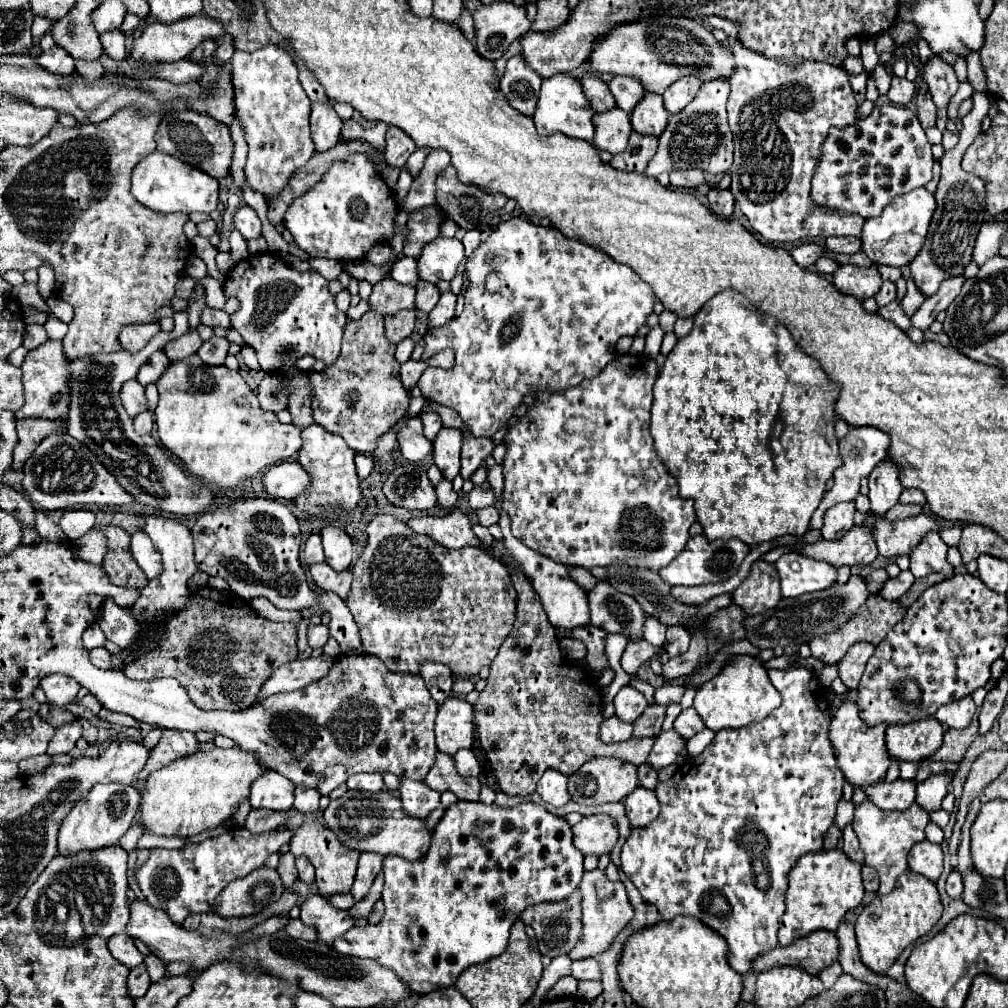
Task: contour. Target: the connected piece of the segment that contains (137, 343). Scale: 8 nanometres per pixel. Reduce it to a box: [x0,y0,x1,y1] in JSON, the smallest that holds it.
[119,322,159,352]

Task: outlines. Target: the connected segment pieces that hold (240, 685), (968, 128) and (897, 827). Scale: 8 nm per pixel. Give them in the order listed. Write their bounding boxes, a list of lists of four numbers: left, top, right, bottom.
[[123,588,297,710],[909,94,989,296],[853,800,929,894]]

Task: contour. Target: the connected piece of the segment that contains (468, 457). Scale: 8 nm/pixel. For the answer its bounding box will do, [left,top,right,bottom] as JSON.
[461,432,493,480]

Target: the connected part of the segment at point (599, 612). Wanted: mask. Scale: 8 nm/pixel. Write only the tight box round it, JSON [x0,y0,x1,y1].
[587,582,645,642]

